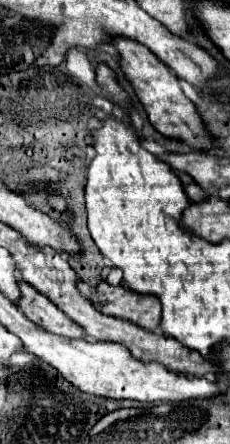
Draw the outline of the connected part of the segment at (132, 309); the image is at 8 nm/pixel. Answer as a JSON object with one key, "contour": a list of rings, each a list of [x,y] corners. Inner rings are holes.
{"contour":[[[100,282],[94,306],[108,316],[126,318],[150,332],[156,332],[162,322],[162,304],[158,304],[158,298],[130,292],[124,284],[110,286],[108,282]]]}

